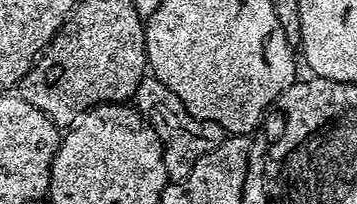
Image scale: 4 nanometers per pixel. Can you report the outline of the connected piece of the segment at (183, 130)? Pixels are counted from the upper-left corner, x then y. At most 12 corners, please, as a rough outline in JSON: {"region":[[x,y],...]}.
{"region":[[146,76],[133,93],[155,128],[170,182],[183,180],[227,136],[191,116],[183,100]]}

